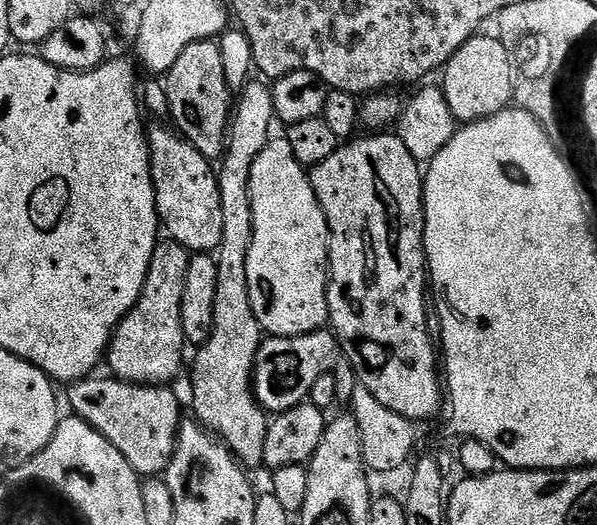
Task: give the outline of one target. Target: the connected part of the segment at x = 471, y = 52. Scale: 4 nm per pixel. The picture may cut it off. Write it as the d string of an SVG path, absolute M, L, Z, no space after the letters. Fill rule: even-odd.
M475 37L446 62L441 72L441 91L446 98L451 117L459 124L475 123L478 119L487 119L507 110L511 106L512 82L510 73L510 56L508 48L500 38L482 39Z

